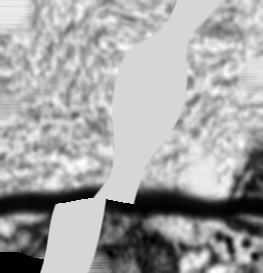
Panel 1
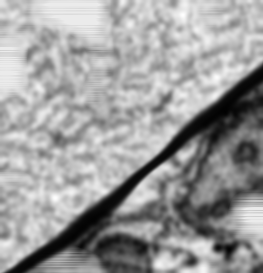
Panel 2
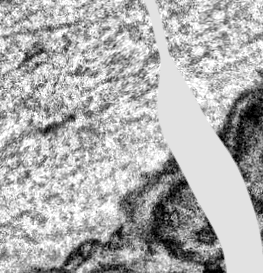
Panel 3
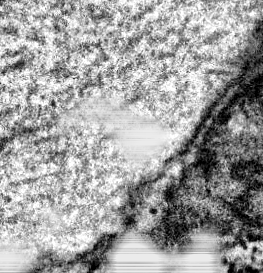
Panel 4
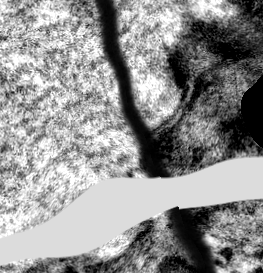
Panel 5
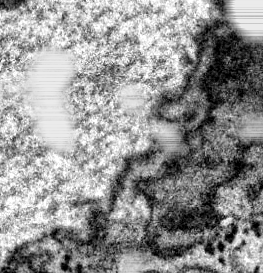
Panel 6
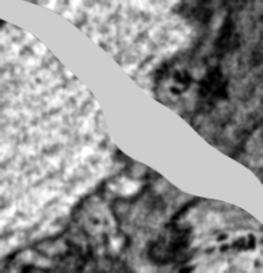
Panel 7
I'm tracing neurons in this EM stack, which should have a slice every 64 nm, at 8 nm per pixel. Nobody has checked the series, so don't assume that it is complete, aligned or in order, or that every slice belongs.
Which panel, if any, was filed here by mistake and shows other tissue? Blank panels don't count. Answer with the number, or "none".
none

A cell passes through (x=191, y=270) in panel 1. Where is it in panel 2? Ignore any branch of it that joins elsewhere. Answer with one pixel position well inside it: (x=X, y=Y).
(x=165, y=262)

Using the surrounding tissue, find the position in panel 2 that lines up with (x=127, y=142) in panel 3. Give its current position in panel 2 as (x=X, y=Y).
(x=155, y=146)

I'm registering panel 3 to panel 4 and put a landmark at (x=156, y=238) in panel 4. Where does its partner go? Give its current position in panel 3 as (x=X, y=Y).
(x=135, y=246)

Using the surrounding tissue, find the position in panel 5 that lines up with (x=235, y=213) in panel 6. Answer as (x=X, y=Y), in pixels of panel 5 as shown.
(x=212, y=235)

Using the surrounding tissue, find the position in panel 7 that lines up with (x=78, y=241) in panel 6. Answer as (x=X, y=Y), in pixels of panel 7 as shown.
(x=72, y=249)

